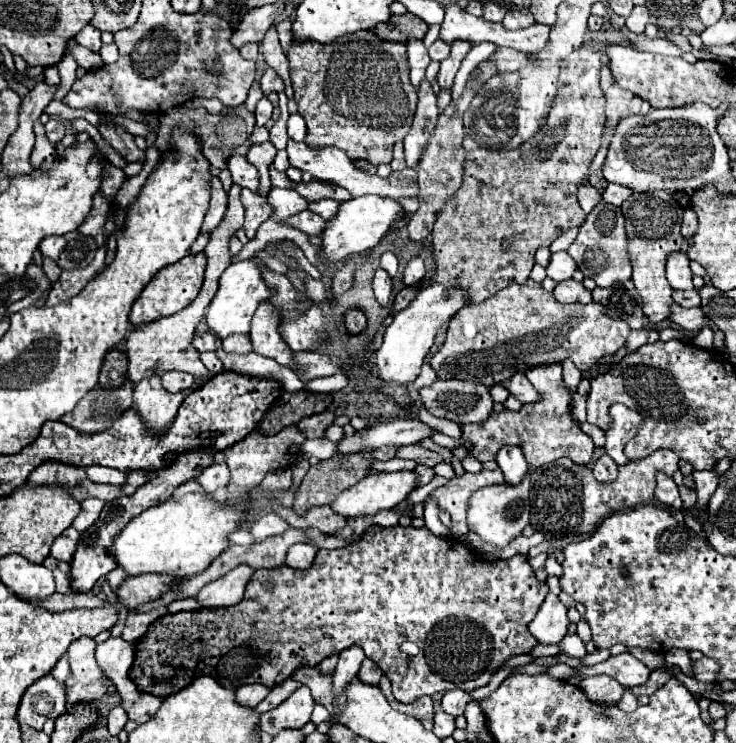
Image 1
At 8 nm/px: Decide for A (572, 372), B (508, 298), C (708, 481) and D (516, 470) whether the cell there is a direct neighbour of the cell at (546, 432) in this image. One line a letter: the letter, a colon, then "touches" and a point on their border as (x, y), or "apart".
A: touches (562, 371)
B: touches (541, 364)
C: apart
D: touches (519, 447)

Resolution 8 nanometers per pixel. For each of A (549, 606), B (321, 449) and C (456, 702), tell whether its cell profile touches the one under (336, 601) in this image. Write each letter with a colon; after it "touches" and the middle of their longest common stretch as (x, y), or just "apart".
A: touches (533, 618)
B: apart
C: touches (456, 688)

